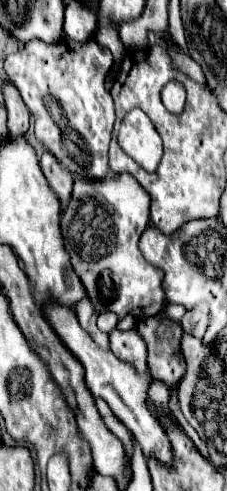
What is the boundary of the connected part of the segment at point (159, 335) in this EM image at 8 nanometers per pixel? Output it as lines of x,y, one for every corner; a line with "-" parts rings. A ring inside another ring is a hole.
155,315
139,321
137,331
149,349
151,377
175,387
185,373
185,361
179,351
181,325
163,315

